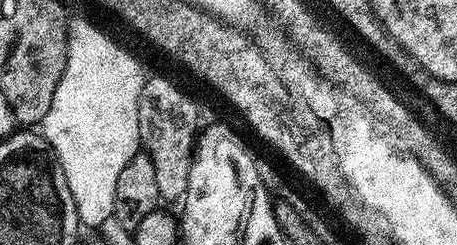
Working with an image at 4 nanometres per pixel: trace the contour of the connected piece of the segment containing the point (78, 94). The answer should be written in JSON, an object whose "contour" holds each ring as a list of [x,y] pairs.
{"contour":[[[71,19],[67,28],[67,63],[63,76],[53,93],[53,105],[43,118],[41,134],[53,152],[58,170],[67,182],[69,193],[75,202],[75,212],[84,228],[102,228],[106,219],[112,218],[113,193],[121,169],[140,150],[137,129],[137,105],[145,72],[143,67],[123,47],[118,47],[99,27],[87,19]]]}

